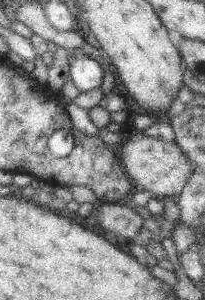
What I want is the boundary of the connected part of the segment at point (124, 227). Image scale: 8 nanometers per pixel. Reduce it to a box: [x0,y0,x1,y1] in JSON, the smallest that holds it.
[93,202,144,239]

